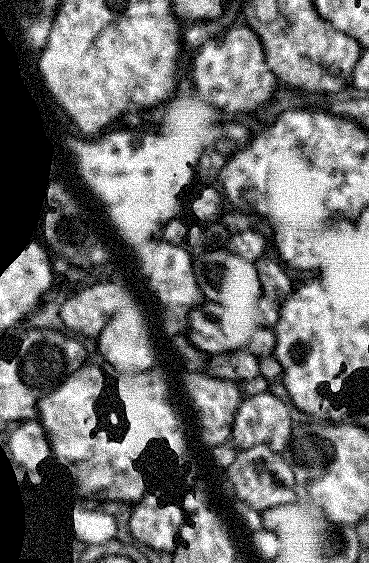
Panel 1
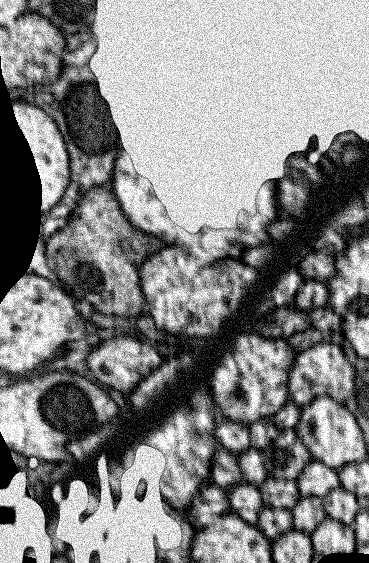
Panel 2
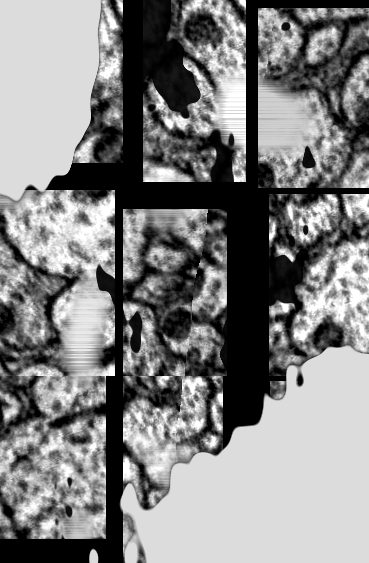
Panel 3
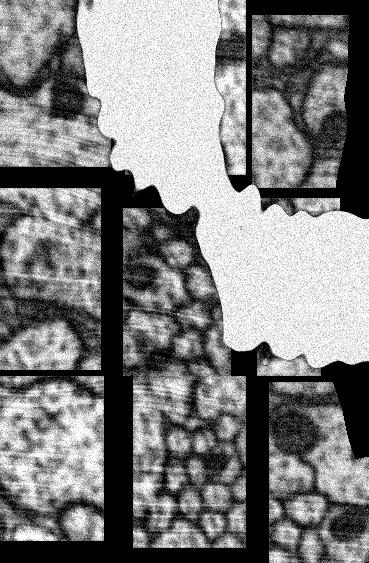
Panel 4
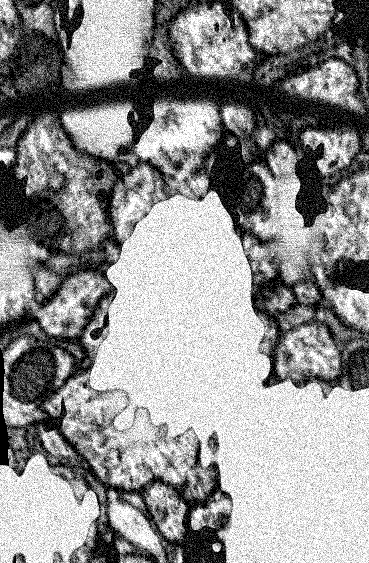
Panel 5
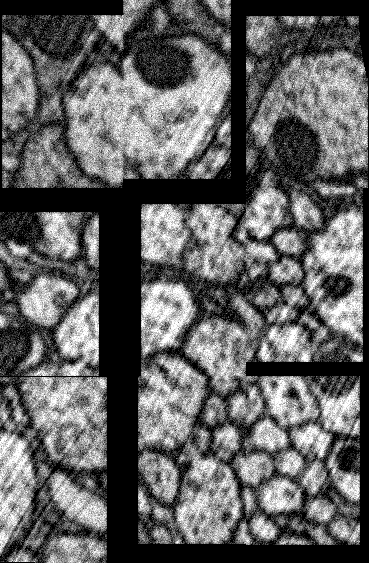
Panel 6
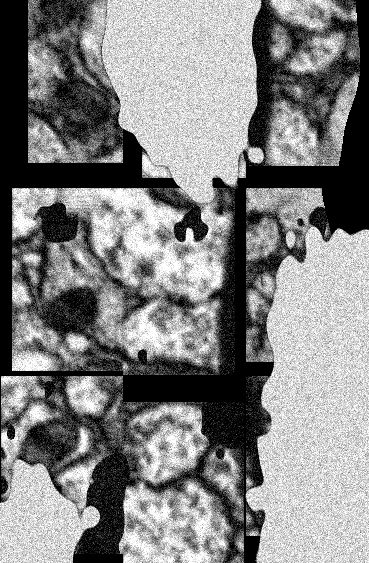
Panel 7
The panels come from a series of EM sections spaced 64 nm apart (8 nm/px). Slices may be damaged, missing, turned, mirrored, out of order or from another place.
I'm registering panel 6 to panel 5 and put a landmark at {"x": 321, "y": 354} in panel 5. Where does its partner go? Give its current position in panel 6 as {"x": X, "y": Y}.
{"x": 297, "y": 351}

